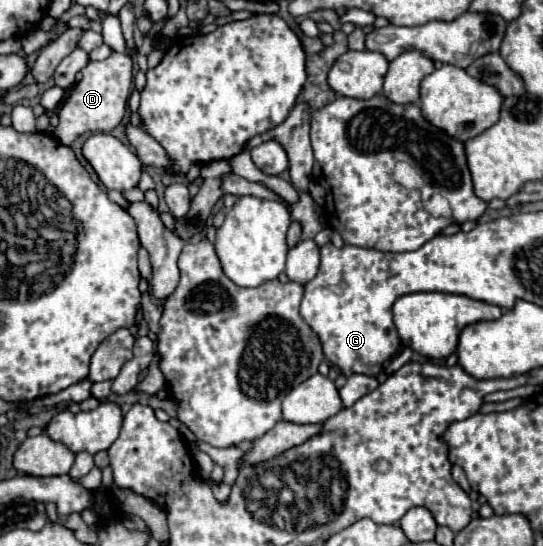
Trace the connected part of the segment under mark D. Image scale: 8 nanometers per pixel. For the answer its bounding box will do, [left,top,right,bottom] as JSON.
[54,53,132,145]

